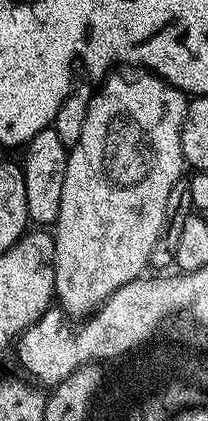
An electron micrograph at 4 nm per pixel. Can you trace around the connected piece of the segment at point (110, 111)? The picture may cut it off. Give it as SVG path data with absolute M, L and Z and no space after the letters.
M120 66L112 70L102 80L103 88L96 90L89 101L89 114L85 116L85 125L81 128L81 137L77 137L75 144L69 148L67 168L65 169L65 186L61 189L61 213L58 221L53 224L53 238L55 240L55 299L58 306L66 311L68 316L86 317L97 310L114 291L121 289L129 281L140 278L143 270L148 270L153 245L157 245L160 235L168 220L167 202L169 189L177 185L179 179L184 178L185 164L181 153L181 125L187 112L188 96L179 91L171 83L167 83L152 71L145 71L142 67Z

